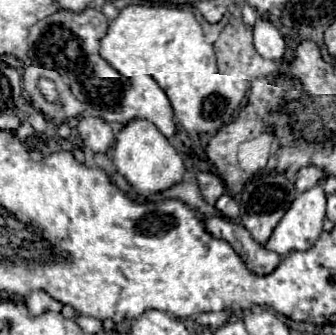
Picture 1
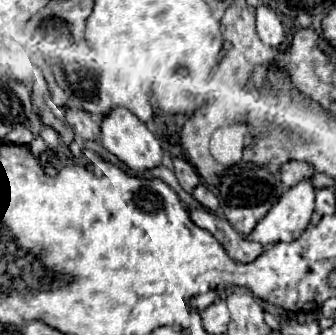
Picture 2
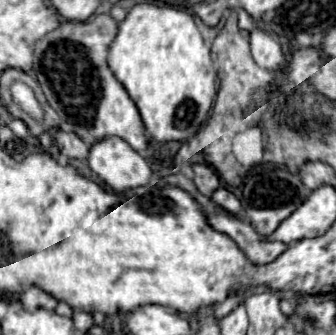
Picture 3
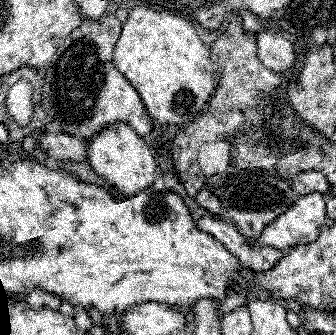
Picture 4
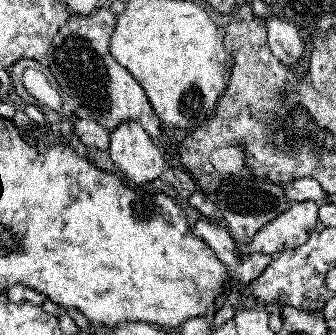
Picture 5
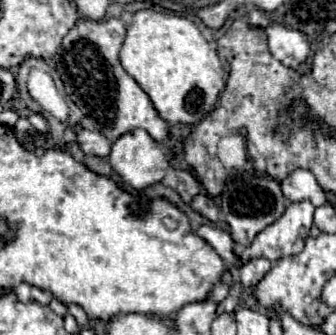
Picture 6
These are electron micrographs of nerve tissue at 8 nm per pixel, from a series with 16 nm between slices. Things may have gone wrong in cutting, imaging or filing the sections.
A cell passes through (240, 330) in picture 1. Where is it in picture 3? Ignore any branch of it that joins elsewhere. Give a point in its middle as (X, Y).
(235, 328)

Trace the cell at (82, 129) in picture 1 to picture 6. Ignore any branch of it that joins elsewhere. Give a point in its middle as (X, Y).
(93, 144)

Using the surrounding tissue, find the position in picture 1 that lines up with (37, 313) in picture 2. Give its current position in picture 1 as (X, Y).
(41, 283)

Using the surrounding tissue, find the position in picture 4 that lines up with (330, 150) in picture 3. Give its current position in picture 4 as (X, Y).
(325, 162)

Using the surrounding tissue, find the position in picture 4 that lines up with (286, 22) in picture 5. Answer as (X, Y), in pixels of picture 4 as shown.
(281, 36)

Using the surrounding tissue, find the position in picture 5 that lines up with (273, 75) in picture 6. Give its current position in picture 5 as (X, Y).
(272, 78)

